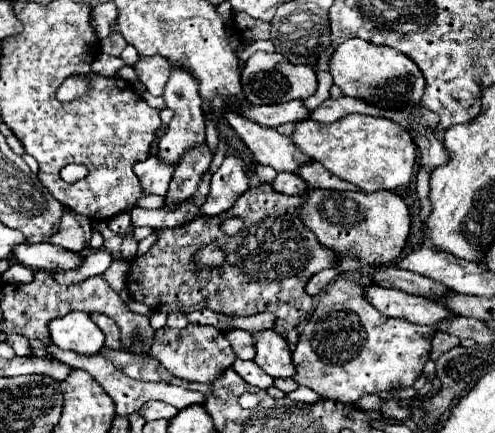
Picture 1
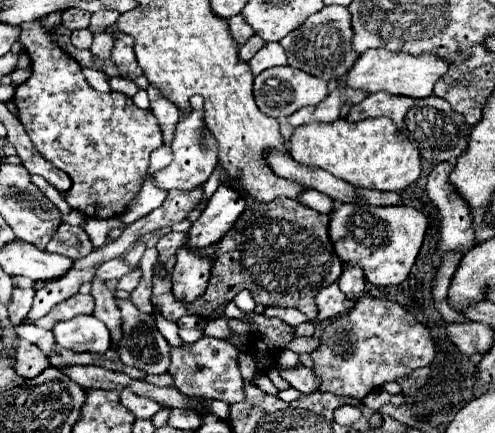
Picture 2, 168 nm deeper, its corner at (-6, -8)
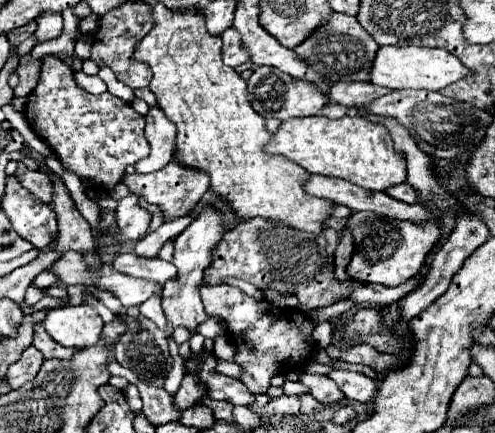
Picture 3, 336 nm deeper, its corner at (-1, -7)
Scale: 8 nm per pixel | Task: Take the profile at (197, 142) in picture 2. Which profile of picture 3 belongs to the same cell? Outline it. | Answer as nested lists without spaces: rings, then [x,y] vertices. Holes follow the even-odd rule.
[[[175,159],[163,167],[161,171],[157,173],[149,173],[149,175],[125,175],[123,183],[129,187],[131,193],[135,195],[143,195],[149,203],[157,205],[163,213],[163,221],[173,221],[177,217],[185,217],[189,215],[195,205],[201,201],[203,193],[209,189],[209,175],[203,173],[203,171],[197,171],[197,169],[189,169],[189,167],[183,167],[179,165]]]

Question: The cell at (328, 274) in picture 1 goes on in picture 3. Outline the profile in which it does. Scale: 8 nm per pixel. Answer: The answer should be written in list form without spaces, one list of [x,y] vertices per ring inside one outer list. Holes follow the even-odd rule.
[[[425,271],[399,287],[385,287],[385,285],[375,285],[375,283],[359,285],[351,293],[351,299],[357,305],[391,305],[391,303],[403,299],[405,295],[409,295],[411,291],[415,291],[415,287],[419,287],[419,283],[423,281],[423,275],[425,275]]]

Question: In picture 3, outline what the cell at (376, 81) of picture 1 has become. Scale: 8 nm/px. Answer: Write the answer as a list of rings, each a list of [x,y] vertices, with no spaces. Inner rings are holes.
[[[381,47],[373,69],[371,69],[371,83],[383,85],[389,89],[427,89],[427,91],[439,91],[467,75],[467,67],[449,51],[445,49],[433,49],[433,47]]]

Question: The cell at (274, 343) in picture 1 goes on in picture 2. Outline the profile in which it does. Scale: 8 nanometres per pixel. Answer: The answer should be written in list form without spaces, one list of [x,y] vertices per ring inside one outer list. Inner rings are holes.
[[[298,364],[296,368],[280,368],[280,376],[298,392],[302,394],[310,394],[318,388],[318,378],[314,376],[314,372],[302,364]]]

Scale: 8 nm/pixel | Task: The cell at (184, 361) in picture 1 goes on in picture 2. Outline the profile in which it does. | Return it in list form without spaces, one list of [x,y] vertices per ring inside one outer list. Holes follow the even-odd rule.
[[[202,336],[192,344],[182,344],[170,350],[170,368],[168,374],[174,378],[174,386],[186,394],[196,398],[216,398],[226,404],[234,404],[244,400],[244,380],[238,368],[240,350],[228,340],[218,340],[210,336]]]

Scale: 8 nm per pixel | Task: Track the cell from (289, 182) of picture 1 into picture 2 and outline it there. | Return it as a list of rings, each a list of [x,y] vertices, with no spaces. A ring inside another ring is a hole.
[[[306,188],[306,190],[302,192],[302,196],[300,196],[300,198],[296,198],[296,200],[298,200],[300,204],[308,206],[308,208],[314,208],[314,210],[322,212],[322,214],[330,214],[330,212],[332,212],[332,208],[334,208],[334,200],[332,200],[332,198],[324,196],[322,192],[310,190],[310,188]]]

